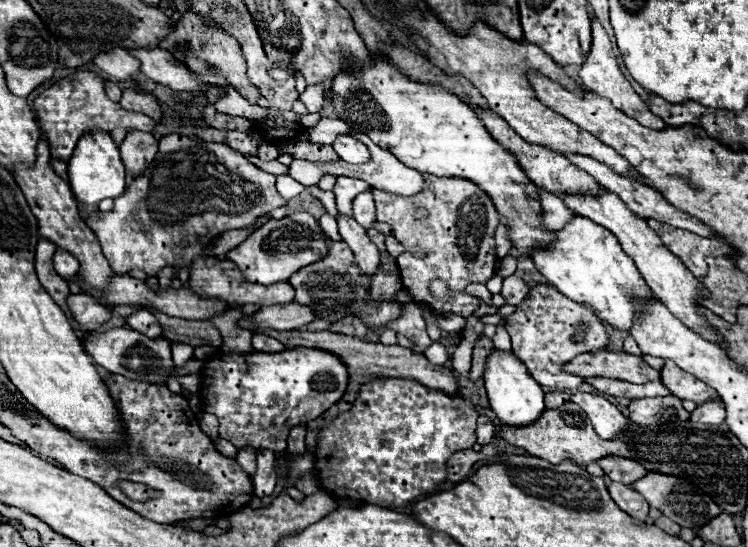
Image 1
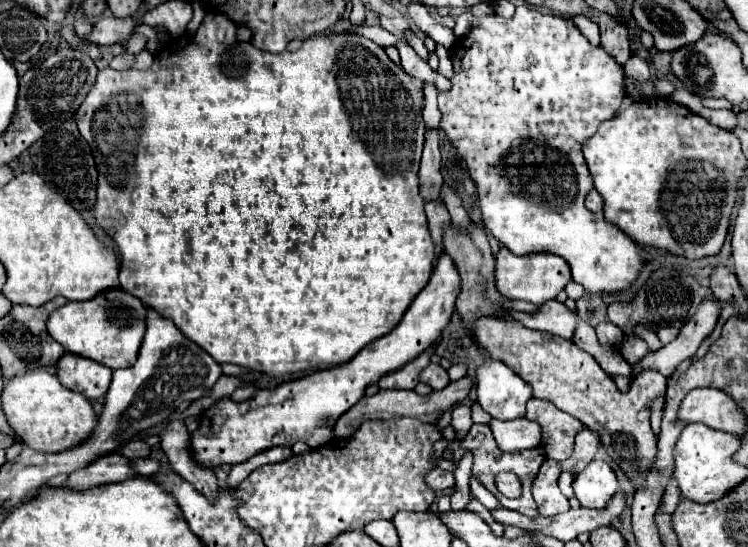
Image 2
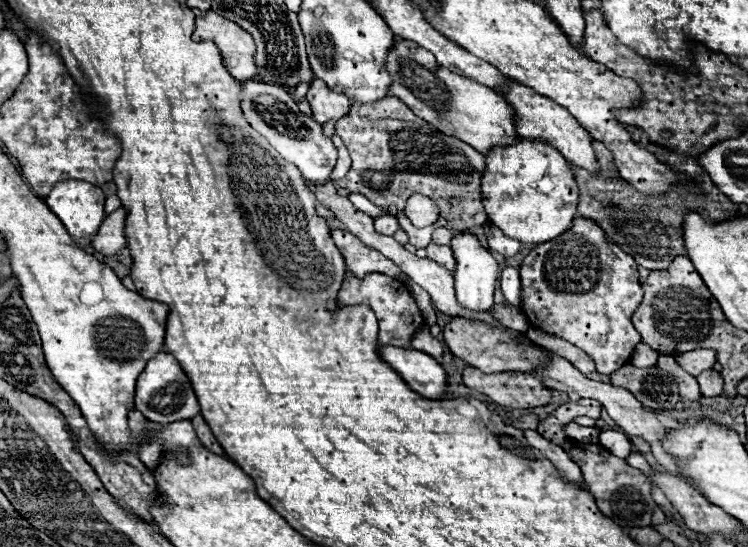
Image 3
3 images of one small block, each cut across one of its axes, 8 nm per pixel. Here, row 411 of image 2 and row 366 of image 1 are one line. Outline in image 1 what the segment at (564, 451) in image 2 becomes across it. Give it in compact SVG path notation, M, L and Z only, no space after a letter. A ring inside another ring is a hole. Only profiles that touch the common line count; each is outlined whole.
M550 284L532 286L528 298L516 306L516 312L504 320L504 326L512 338L512 352L526 364L530 374L542 386L556 390L576 390L582 384L580 378L562 370L566 362L578 354L608 346L608 332L598 314L594 314L590 306L568 300Z

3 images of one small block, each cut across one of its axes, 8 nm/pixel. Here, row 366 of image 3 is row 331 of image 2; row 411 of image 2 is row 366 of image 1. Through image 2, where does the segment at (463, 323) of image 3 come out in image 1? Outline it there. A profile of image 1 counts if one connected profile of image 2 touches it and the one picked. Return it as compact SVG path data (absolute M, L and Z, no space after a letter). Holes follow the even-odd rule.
M594 350L580 354L578 358L570 360L564 366L564 370L568 374L580 376L582 380L612 378L632 384L646 384L650 380L660 380L660 374L654 368L650 368L640 356L626 352L612 352L612 350Z

